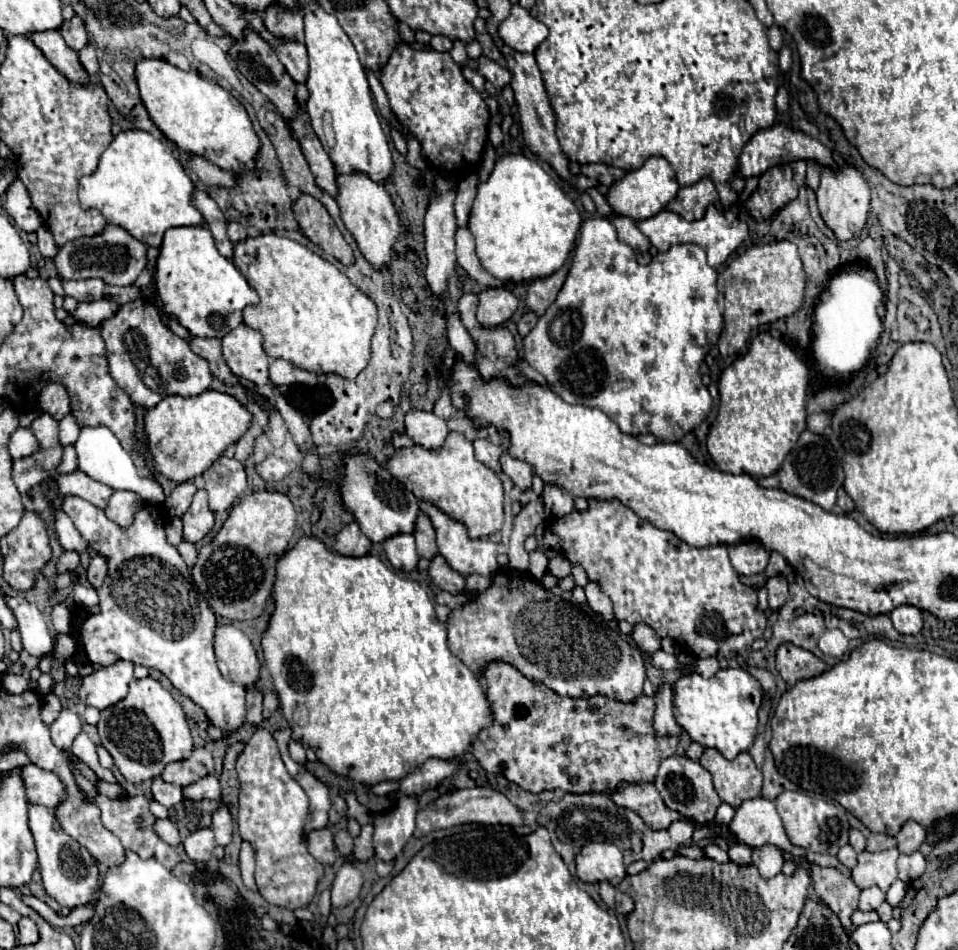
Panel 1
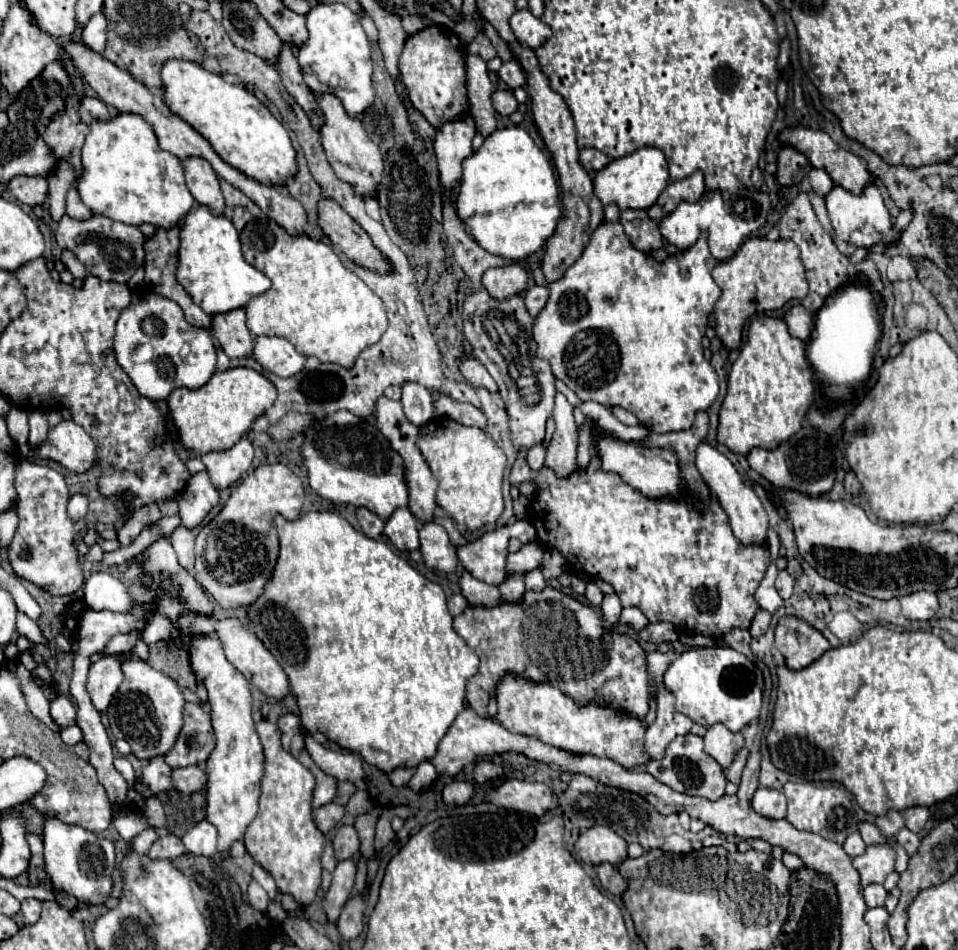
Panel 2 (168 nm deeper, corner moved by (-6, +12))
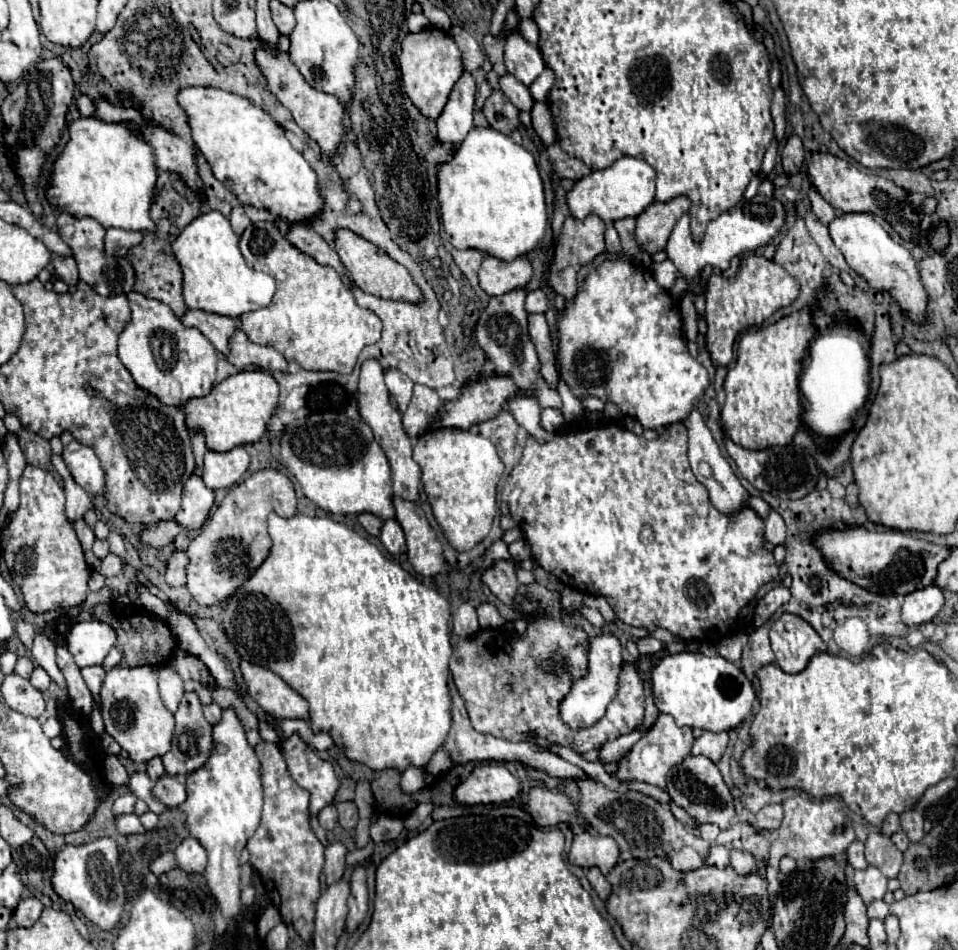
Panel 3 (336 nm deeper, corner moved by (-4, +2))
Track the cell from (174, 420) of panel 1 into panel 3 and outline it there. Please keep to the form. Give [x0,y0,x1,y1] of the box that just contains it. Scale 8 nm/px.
[183,370,279,452]

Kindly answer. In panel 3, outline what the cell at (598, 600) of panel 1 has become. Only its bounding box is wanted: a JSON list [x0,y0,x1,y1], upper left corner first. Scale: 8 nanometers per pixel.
[561,632,623,730]

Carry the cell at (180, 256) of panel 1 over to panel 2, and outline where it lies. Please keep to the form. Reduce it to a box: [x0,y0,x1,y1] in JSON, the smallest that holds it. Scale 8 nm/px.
[179,206,271,314]

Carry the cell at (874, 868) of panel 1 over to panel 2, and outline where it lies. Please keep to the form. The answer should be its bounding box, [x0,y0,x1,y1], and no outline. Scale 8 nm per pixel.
[853,844,895,884]

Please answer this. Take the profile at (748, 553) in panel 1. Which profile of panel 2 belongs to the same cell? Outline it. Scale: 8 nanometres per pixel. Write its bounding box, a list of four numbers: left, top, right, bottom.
[695,440,769,544]

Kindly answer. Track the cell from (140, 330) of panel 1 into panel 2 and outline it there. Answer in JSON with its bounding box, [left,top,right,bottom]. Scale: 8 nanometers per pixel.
[115,290,217,400]

